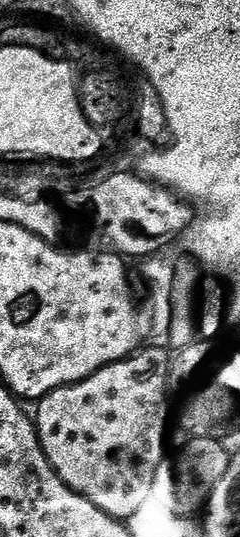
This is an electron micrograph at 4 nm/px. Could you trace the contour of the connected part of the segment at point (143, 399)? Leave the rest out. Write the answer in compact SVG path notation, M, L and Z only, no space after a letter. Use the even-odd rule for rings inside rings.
M139 349L126 359L110 363L107 367L101 367L100 370L94 371L87 379L81 379L78 383L71 383L55 391L49 391L37 404L38 444L42 446L42 452L46 455L46 460L52 465L52 469L62 478L64 485L68 485L76 493L88 497L88 501L92 501L92 505L104 509L104 513L108 513L114 519L129 520L130 515L136 513L136 509L140 509L140 505L148 502L150 490L152 489L152 477L164 458L162 441L164 443L164 436L167 434L168 427L167 424L162 424L162 410L168 407L168 392L166 389L166 377L163 368L160 366L163 362L163 359L161 359L162 355L158 351Z

